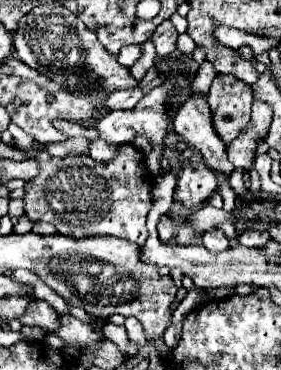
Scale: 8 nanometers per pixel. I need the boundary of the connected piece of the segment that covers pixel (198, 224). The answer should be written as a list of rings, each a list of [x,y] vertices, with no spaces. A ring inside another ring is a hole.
[[[206,204],[200,210],[190,212],[186,218],[198,234],[208,232],[210,228],[220,228],[230,240],[238,238],[238,234],[234,232],[234,220],[230,220],[230,212],[226,212],[226,210],[216,210],[214,206]]]

